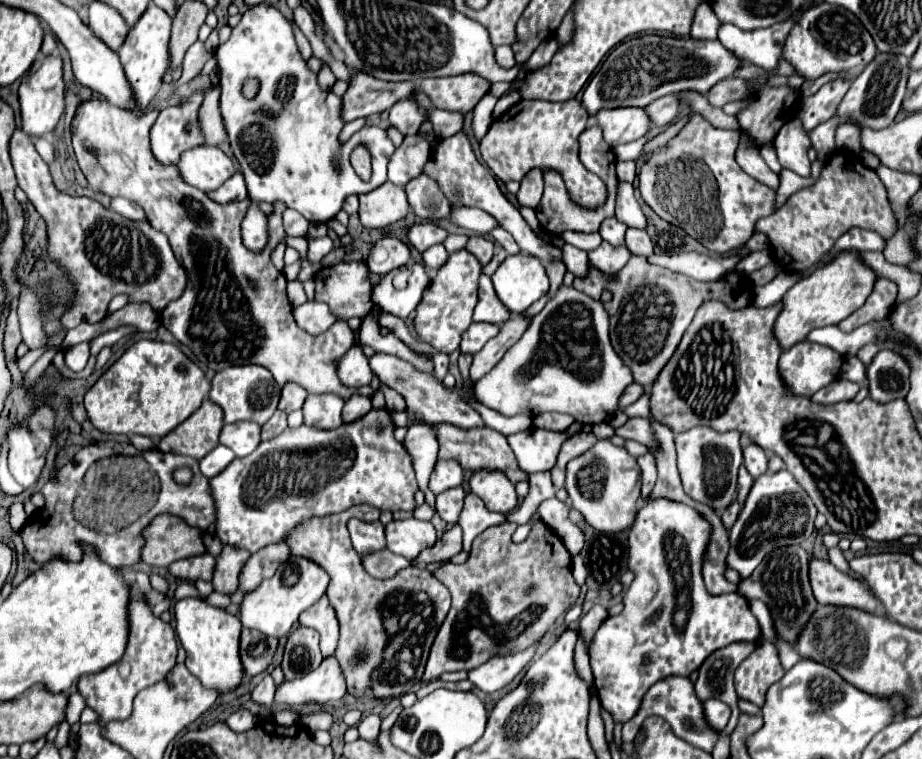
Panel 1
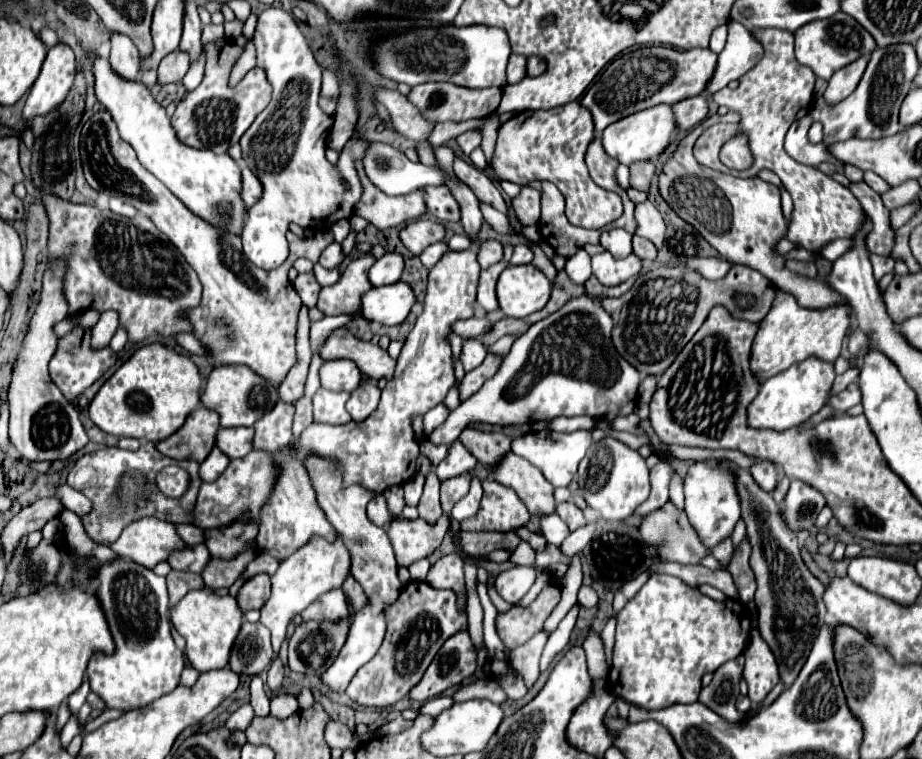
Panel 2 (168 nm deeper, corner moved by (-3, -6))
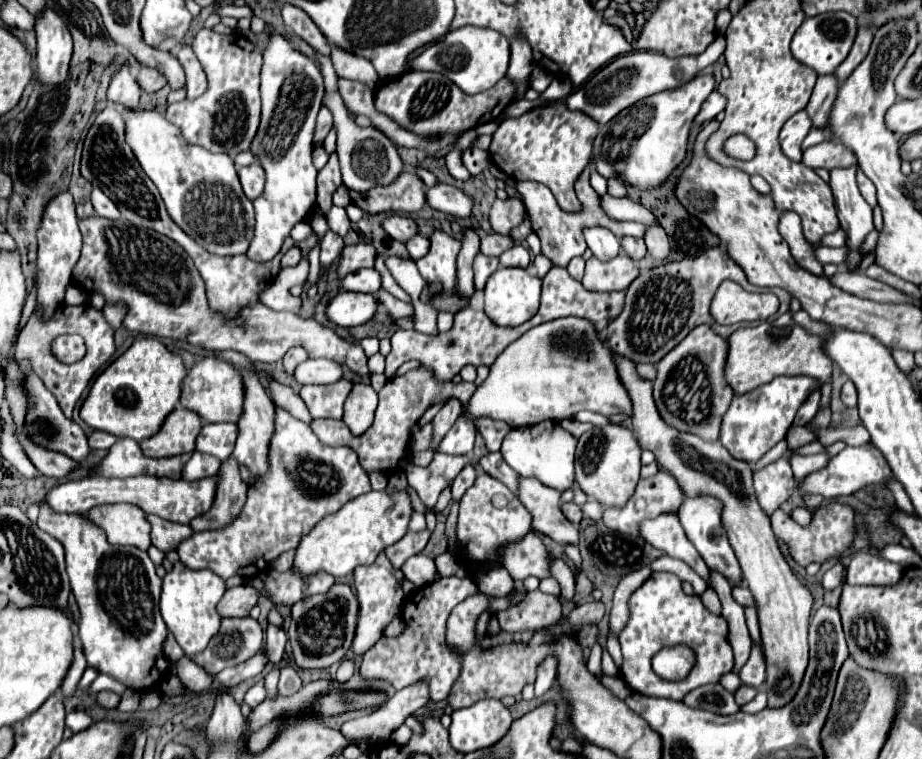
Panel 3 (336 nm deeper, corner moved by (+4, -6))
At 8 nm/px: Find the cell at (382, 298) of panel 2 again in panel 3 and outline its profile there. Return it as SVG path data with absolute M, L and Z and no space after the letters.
M339 292L335 298L331 298L325 306L325 316L335 326L359 326L377 312L379 302L373 294L351 294L351 292Z

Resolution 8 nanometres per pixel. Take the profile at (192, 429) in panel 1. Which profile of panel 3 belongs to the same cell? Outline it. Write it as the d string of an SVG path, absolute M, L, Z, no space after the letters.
M177 406L161 424L161 430L151 438L139 442L141 450L149 458L177 456L195 450L195 438L201 430L201 418L191 410Z

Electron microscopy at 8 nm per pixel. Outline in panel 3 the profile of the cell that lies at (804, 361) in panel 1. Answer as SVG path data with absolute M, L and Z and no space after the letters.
M781 376L769 382L767 386L761 386L745 396L735 396L729 410L723 414L721 420L721 436L719 440L729 450L729 454L743 462L757 462L767 450L771 450L777 442L781 442L791 428L795 414L803 400L811 394L815 388L813 378L791 378Z

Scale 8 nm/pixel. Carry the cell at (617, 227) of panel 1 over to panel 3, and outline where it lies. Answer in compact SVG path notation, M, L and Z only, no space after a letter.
M585 228L583 236L587 242L587 248L599 260L611 260L621 252L619 238L611 234L607 228Z

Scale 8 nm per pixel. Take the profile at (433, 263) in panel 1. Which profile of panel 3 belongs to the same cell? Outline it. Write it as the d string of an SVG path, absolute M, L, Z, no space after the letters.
M417 234L417 236L409 238L405 246L407 246L407 252L409 252L409 256L411 256L413 260L419 260L423 254L427 254L427 250L429 250L429 240Z

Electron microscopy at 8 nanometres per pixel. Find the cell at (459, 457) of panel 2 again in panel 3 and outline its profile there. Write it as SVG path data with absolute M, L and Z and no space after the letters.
M463 414L457 418L453 428L447 432L443 442L439 444L437 452L447 452L447 454L469 454L473 450L477 428L475 424L465 418Z

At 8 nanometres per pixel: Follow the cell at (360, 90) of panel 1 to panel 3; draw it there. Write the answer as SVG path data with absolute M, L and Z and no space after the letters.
M333 154L327 166L317 176L317 208L321 212L327 212L331 208L331 196L339 184L341 184L341 172L339 172L337 156Z

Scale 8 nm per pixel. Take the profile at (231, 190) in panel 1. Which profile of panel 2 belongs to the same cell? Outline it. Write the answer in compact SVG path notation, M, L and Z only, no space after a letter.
M242 168L242 192L240 194L246 208L250 208L262 194L262 184L248 168Z

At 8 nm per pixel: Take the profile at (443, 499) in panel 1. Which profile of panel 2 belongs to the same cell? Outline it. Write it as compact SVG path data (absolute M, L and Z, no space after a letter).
M462 474L458 478L450 478L446 482L442 482L442 488L440 488L440 502L442 502L442 510L444 514L450 514L454 504L466 496L468 488L470 488L470 480L472 476L470 474Z

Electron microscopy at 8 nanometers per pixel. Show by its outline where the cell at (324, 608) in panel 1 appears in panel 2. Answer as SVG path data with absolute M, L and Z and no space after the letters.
M330 590L330 594L322 594L318 602L312 602L304 612L302 612L302 622L342 622L346 620L348 614L348 602L342 590Z

